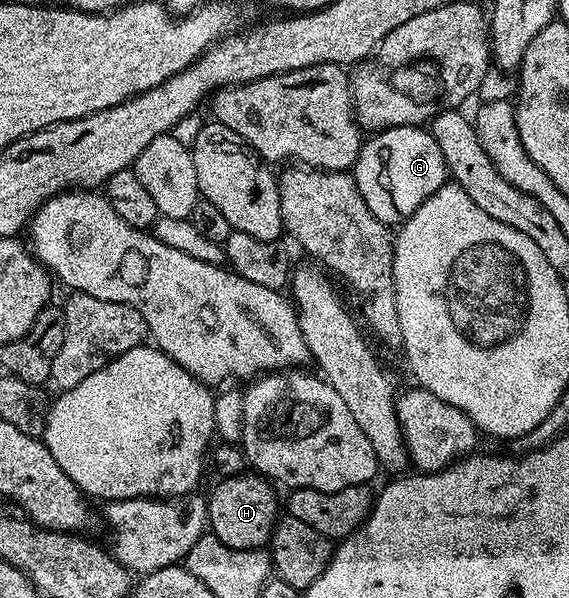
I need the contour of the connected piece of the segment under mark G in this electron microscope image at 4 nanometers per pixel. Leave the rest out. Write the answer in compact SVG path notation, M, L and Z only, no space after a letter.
M425 126L383 128L370 136L373 137L362 143L351 175L359 186L359 194L363 194L363 202L367 202L367 210L371 210L379 222L400 226L423 206L427 197L446 184L443 150L439 150L439 142L435 142L432 131Z

